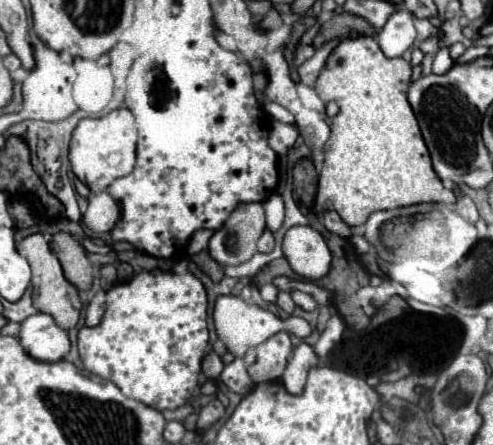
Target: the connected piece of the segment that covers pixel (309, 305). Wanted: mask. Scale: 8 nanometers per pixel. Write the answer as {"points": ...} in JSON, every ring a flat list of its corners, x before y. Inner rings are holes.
{"points":[[295,290,292,292,292,298,295,304,305,311,313,311,317,308,317,303,309,296,301,291]]}

